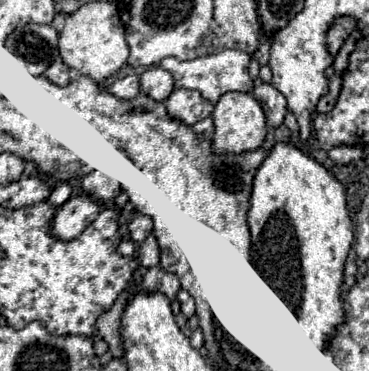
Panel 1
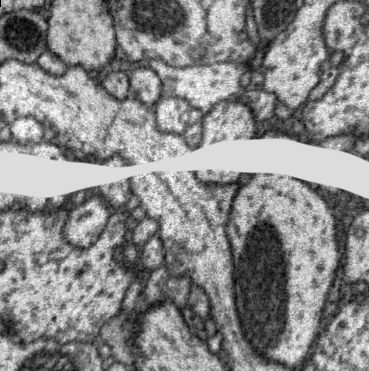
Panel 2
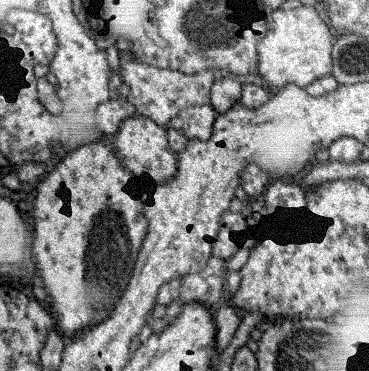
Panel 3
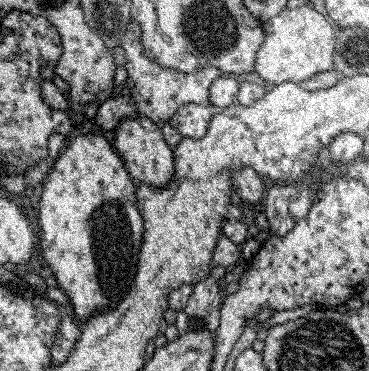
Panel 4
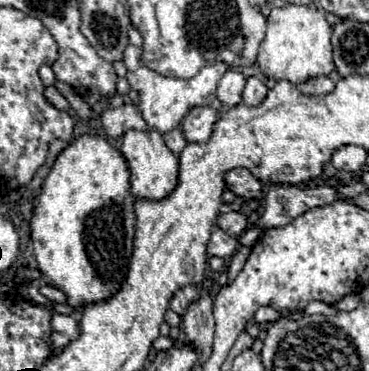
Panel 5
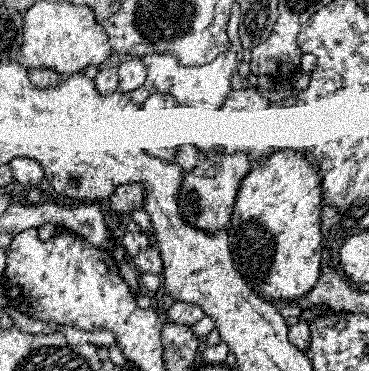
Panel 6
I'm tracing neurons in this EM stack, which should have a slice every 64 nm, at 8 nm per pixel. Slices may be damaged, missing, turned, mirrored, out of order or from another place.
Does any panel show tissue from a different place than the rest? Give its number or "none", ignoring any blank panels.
none

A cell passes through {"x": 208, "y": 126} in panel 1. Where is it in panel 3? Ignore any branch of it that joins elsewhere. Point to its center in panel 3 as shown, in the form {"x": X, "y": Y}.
{"x": 178, "y": 141}

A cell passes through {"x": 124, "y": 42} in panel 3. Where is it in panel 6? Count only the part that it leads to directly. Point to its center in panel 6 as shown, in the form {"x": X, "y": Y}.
{"x": 200, "y": 89}

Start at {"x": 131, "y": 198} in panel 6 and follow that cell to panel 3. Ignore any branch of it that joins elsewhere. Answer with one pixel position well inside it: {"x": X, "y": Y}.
{"x": 254, "y": 180}

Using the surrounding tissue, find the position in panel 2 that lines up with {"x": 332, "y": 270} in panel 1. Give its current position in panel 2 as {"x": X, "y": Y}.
{"x": 319, "y": 296}

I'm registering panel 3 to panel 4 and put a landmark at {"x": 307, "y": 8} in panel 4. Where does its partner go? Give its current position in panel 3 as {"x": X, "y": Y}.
{"x": 311, "y": 12}

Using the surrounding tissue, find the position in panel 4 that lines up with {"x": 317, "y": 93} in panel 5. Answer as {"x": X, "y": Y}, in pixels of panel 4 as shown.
{"x": 320, "y": 88}

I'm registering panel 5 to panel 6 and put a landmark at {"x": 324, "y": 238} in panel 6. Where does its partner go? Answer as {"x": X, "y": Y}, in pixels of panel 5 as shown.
{"x": 32, "y": 221}

